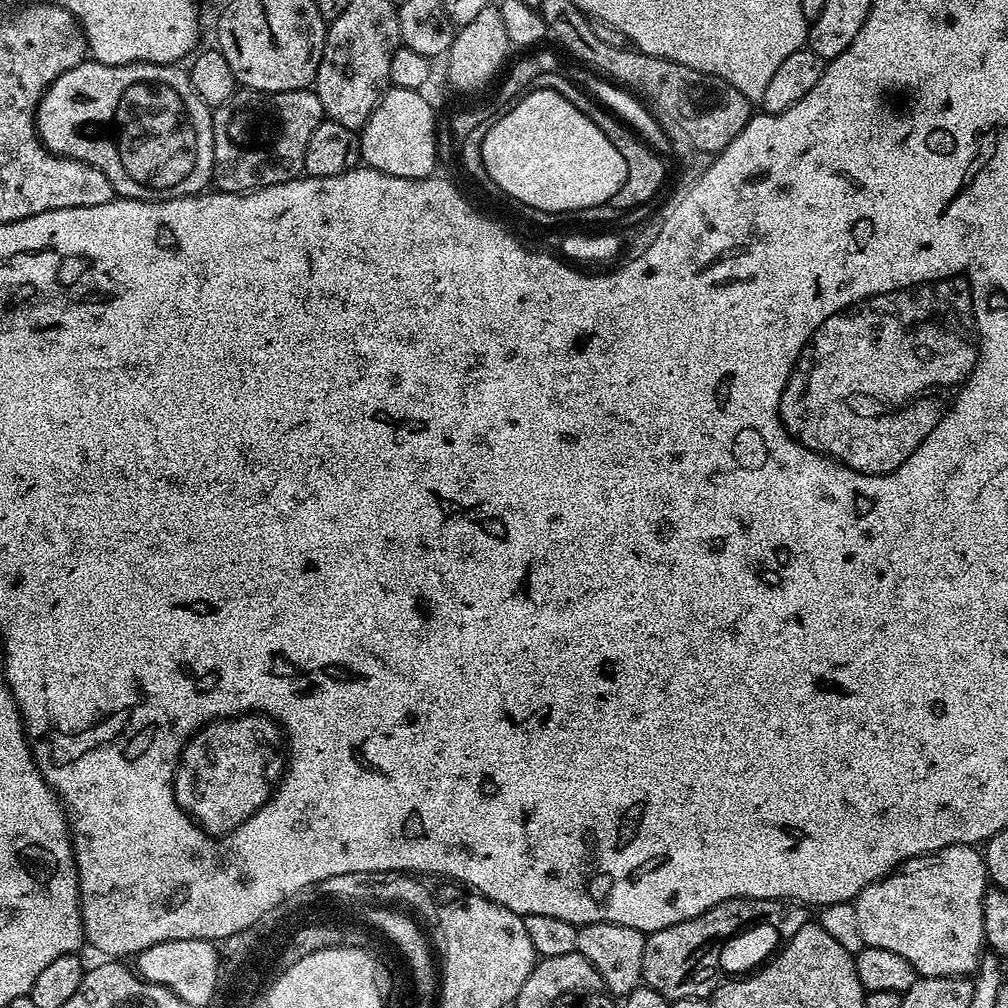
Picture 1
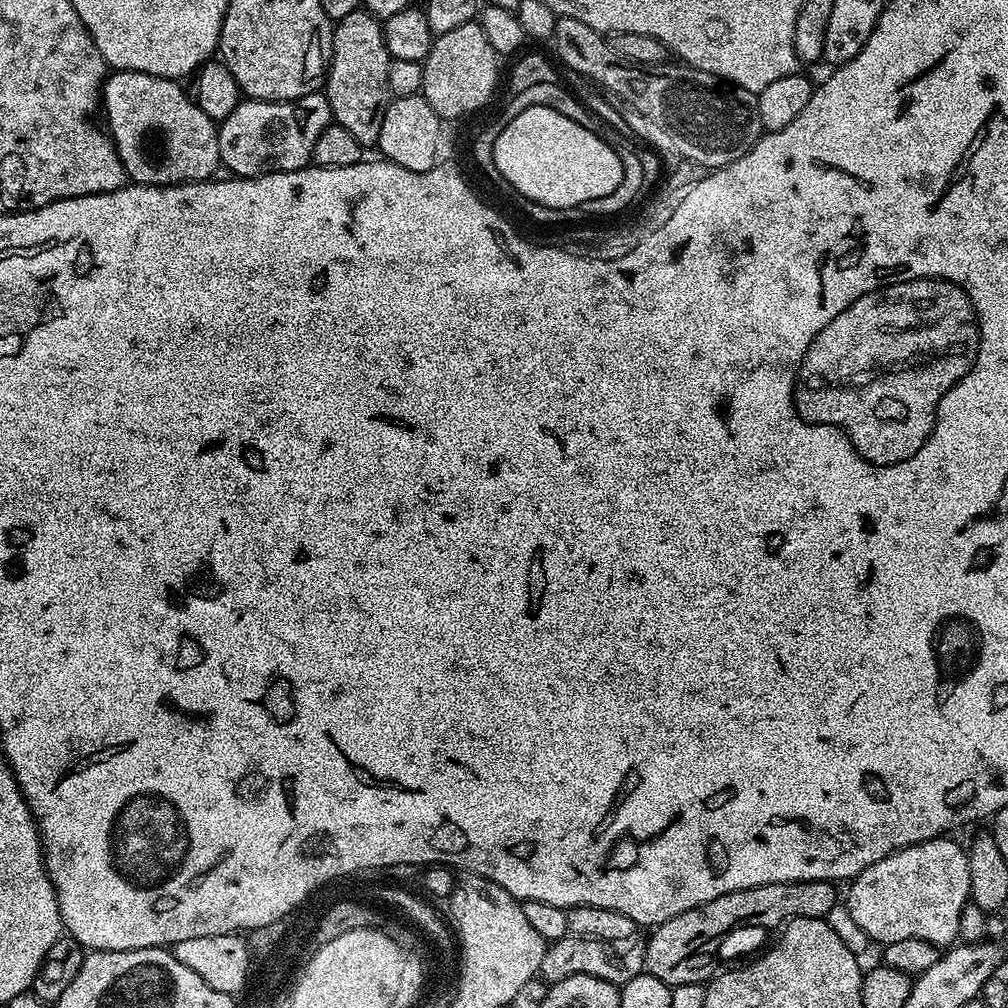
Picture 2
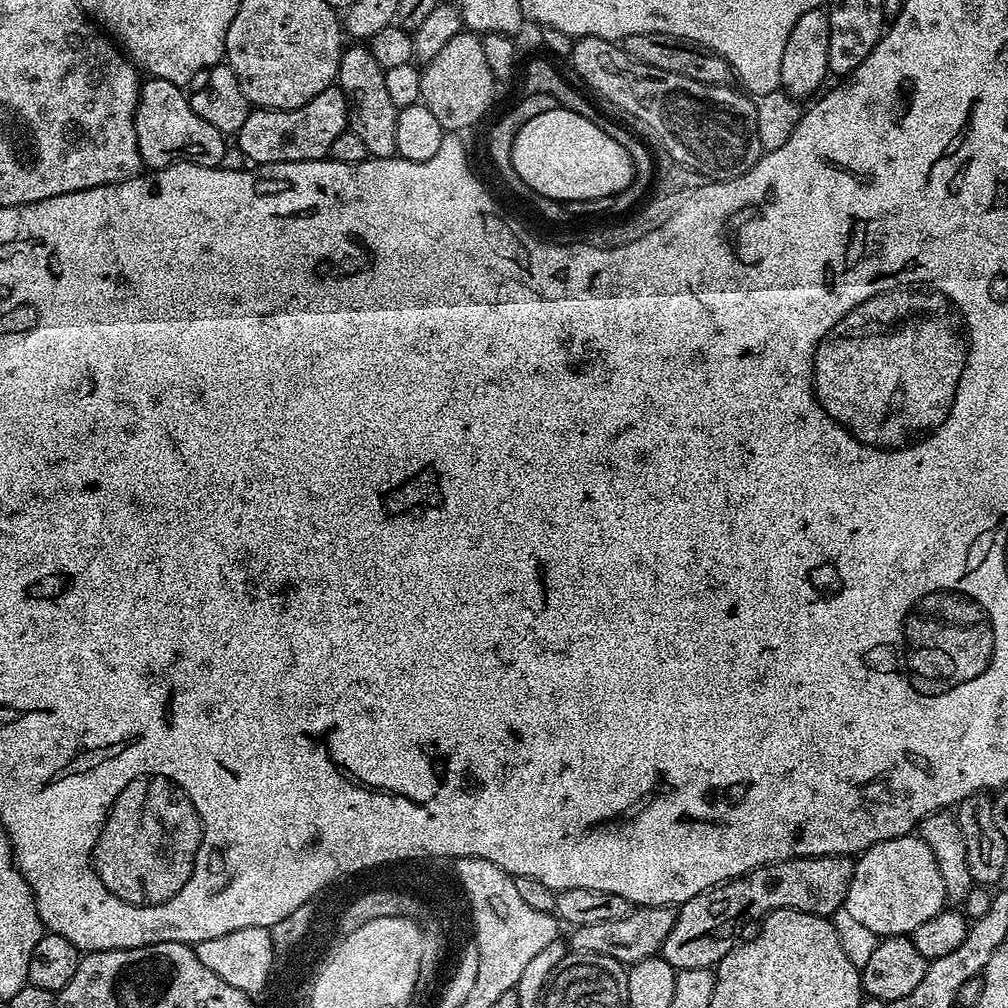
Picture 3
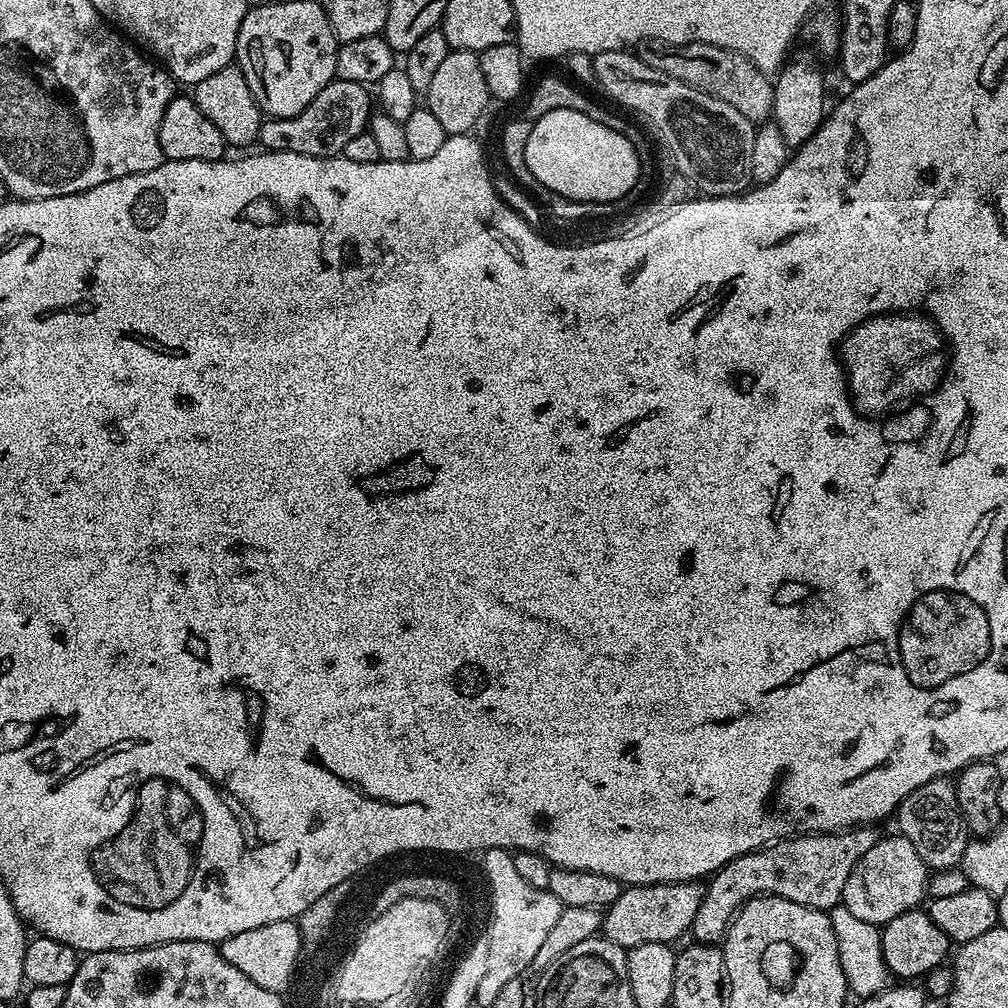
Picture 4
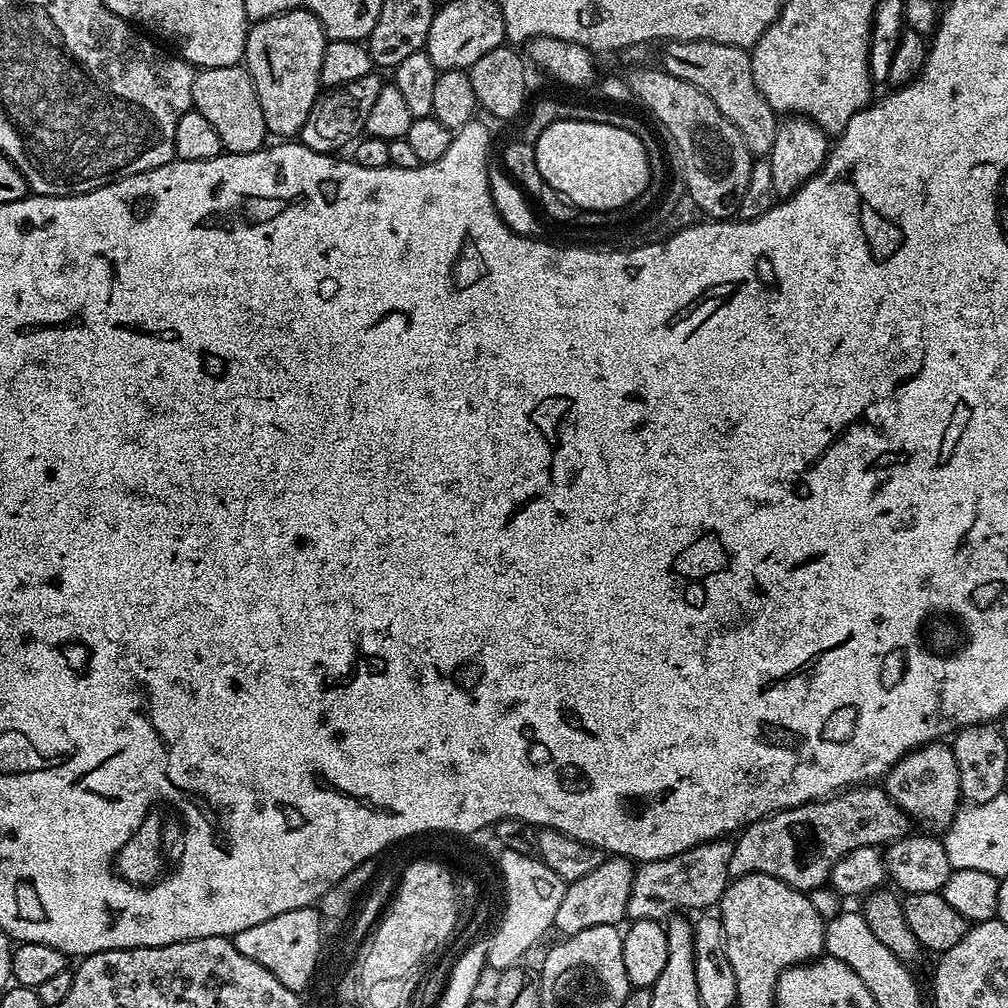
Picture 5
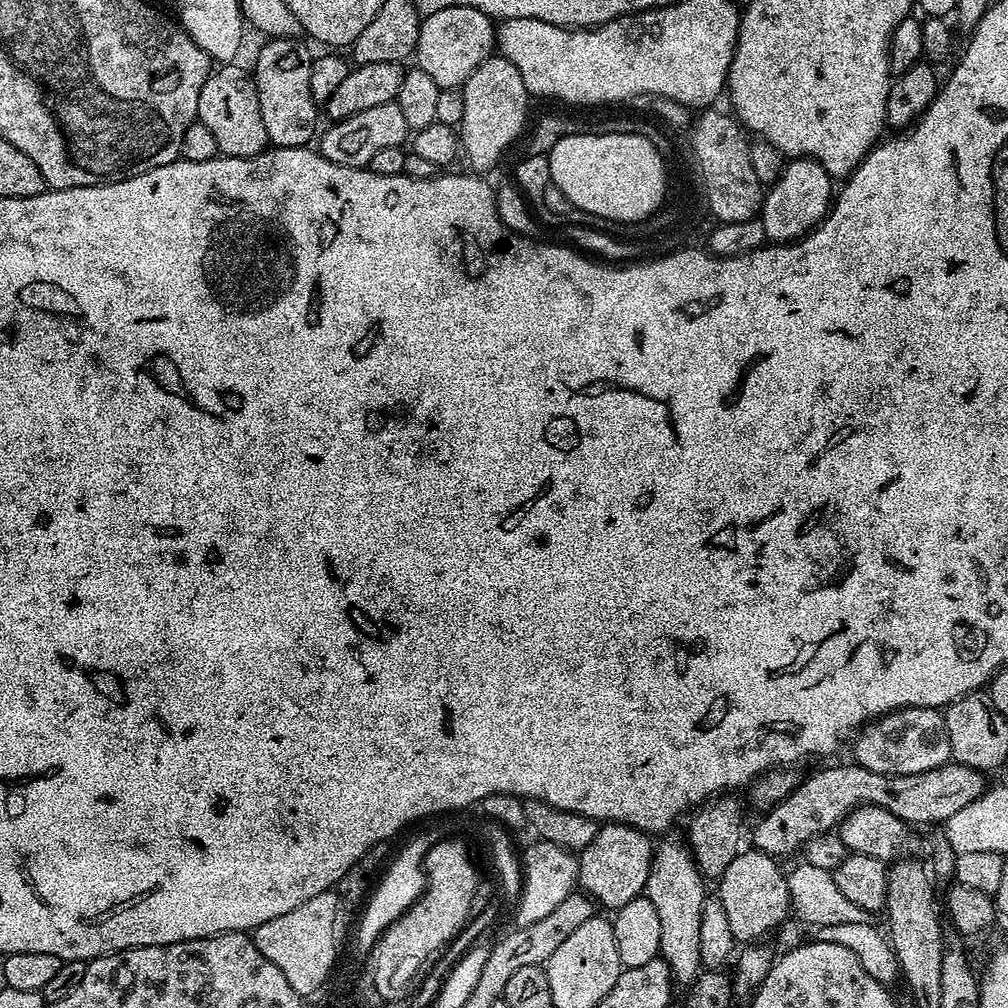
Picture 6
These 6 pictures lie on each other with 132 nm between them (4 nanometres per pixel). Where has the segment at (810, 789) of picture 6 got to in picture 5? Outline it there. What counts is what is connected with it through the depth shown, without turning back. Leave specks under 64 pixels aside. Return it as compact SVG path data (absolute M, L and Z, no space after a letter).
M853 786L837 792L826 800L813 800L797 808L783 808L772 816L762 818L748 825L735 837L733 854L730 859L729 874L732 878L745 876L751 872L770 874L799 892L812 893L815 888L823 888L829 883L832 866L844 856L849 856L859 848L887 846L893 840L909 835L910 818L898 807L880 786Z

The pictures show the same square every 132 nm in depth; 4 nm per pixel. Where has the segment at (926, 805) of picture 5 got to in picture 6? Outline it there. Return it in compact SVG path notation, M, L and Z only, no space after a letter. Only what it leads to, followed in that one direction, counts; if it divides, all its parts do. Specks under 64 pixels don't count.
M897 708L894 712L877 716L875 720L865 724L860 729L855 737L855 744L855 763L861 764L866 770L874 770L874 774L886 774L887 776L922 774L926 770L941 768L943 764L952 760L950 734L946 730L944 713L938 708Z

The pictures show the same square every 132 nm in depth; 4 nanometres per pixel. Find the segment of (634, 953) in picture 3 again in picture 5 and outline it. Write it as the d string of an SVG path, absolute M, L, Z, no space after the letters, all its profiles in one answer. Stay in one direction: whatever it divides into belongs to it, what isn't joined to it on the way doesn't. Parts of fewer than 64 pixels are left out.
M725 838L699 844L671 858L640 864L631 886L627 919L664 922L678 911L696 912L715 907L732 878L729 874L732 854L733 843Z

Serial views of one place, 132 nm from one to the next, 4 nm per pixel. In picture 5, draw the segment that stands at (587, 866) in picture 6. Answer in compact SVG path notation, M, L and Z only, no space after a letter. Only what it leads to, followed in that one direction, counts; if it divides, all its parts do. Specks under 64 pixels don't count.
M608 856L600 863L598 870L590 870L586 878L571 881L565 887L562 906L558 906L558 914L554 914L552 928L560 931L561 937L565 937L590 930L590 926L623 925L628 915L635 874L633 861L625 860L622 856Z

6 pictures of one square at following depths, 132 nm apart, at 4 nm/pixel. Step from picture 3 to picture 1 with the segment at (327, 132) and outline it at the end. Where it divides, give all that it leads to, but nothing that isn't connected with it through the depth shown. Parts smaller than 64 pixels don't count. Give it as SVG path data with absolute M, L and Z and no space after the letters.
M299 88L285 92L237 91L212 114L214 130L214 166L212 180L222 192L252 192L266 184L281 184L297 179L303 173L306 158L306 142L310 134L325 119L324 107L312 88Z

